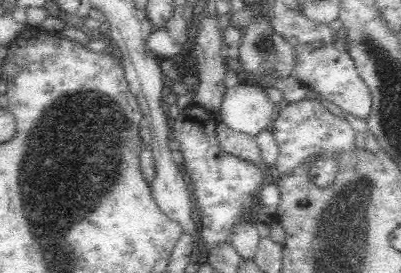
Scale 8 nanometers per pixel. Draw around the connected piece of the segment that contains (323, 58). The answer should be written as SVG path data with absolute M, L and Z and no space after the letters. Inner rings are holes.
M327 44L321 49L309 49L302 45L299 48L299 55L296 57L295 70L298 73L298 79L309 89L318 93L322 99L341 107L349 115L368 119L372 106L372 97L367 84L359 78L355 62L349 55L347 49L335 47Z

